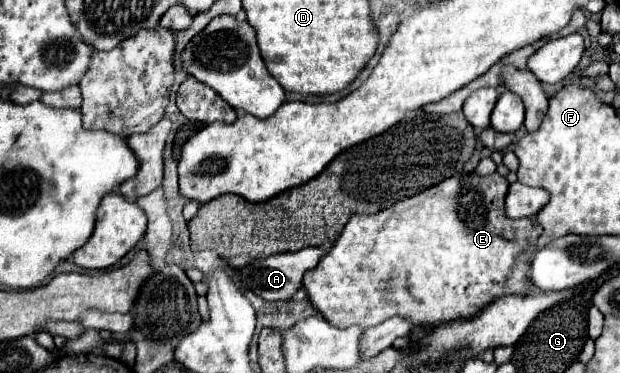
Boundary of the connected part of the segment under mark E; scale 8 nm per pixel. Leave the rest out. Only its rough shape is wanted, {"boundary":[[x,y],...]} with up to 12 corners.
{"boundary":[[450,177],[350,217],[304,275],[334,327],[534,291],[542,227]]}

